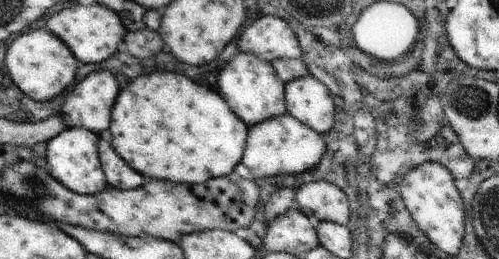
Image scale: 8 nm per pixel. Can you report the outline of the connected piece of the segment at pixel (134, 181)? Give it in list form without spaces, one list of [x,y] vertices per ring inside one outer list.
[[[101,140],[98,144],[99,160],[106,181],[111,188],[131,190],[144,187],[153,179],[134,171],[117,153],[112,143]]]

